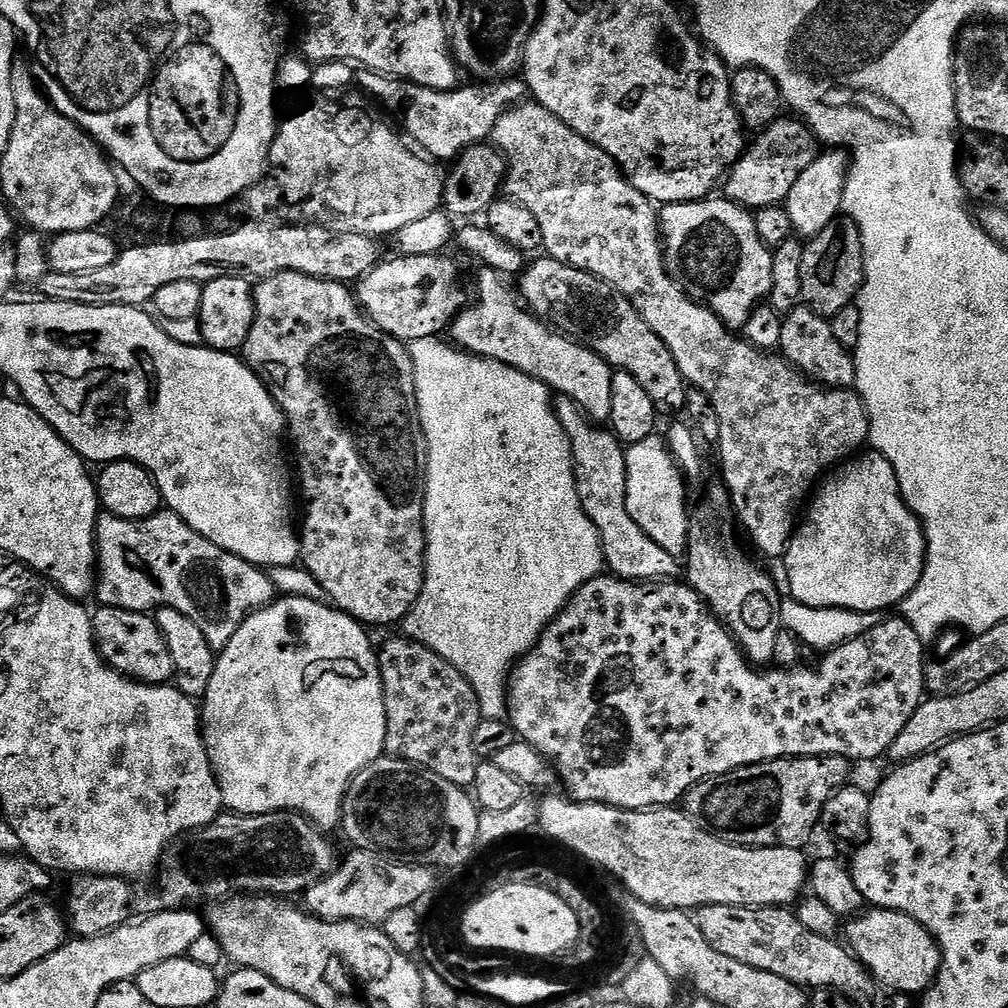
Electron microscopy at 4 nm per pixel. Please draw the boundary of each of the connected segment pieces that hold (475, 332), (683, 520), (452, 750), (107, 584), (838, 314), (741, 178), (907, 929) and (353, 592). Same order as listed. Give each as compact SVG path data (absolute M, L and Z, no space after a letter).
M484 268L481 273L476 280L476 301L461 308L450 325L451 343L472 356L497 360L530 378L541 380L553 393L574 401L589 420L607 422L614 369L584 344L556 331L519 303L516 305L500 273L492 268Z
M653 434L650 438L642 438L642 442L627 445L624 453L626 458L626 510L630 510L630 518L638 522L638 526L662 550L666 550L674 557L685 555L688 546L688 525L690 523L690 508L688 512L688 496L684 493L686 477L680 471L675 458L669 452L667 443L659 440L659 435Z
M400 634L379 645L378 659L384 687L385 753L393 760L404 760L415 768L425 768L427 772L438 774L438 778L446 778L446 782L454 782L459 788L467 789L474 782L478 763L478 757L474 754L474 730L478 730L482 719L478 694L474 694L470 682L466 682L463 674L450 666L446 658Z
M161 510L154 513L150 518L145 520L123 520L117 516L101 514L96 518L96 583L94 585L95 599L100 599L99 603L106 608L121 608L127 612L147 612L151 613L157 608L173 608L178 614L182 614L186 618L190 618L190 622L194 622L194 626L198 626L198 630L202 630L202 634L206 634L206 642L210 642L213 650L225 648L230 642L230 638L234 638L234 634L238 630L238 626L252 612L264 608L267 604L277 599L278 593L275 586L270 582L265 569L246 562L242 558L238 558L234 554L230 554L226 550L222 550L218 546L214 546L214 542L210 542L206 538L202 538L202 534L198 534L178 515L171 510Z
M837 218L822 230L822 234L811 237L804 244L802 254L803 307L814 310L814 314L830 318L834 338L842 346L855 350L860 333L860 310L853 306L864 285L864 251L860 242L860 231L850 218Z
M778 118L768 128L759 133L756 141L747 145L740 161L729 170L723 181L723 199L732 200L743 208L772 208L775 204L783 205L787 201L794 182L807 170L818 155L818 141L803 119Z
M873 907L843 925L842 940L860 965L889 993L923 994L936 981L940 969L940 947L926 926L906 914Z
M279 272L259 281L252 297L256 313L242 349L242 359L268 388L268 393L280 407L290 429L291 447L292 444L296 447L294 468L295 471L296 468L300 471L300 492L304 495L305 506L308 507L304 529L301 527L298 532L302 566L312 575L314 582L335 607L361 624L399 625L414 606L424 585L424 475L428 469L428 446L424 442L424 432L420 429L416 384L412 381L412 359L408 357L407 347L385 334L364 315L356 302L353 289L344 282L318 280L297 272Z

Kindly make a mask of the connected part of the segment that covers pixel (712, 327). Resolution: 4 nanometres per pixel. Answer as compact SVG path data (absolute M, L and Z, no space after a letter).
M521 102L515 106L509 107L508 111L500 115L498 122L494 122L494 130L492 131L490 140L506 161L506 175L503 178L502 185L503 195L507 197L511 203L518 204L521 208L527 210L528 213L536 219L538 226L542 230L542 238L544 239L543 251L547 253L551 259L562 262L563 264L568 264L570 267L577 268L583 272L594 274L598 279L607 282L611 288L616 289L621 296L627 296L629 302L634 306L634 310L646 322L646 326L650 326L650 330L652 330L654 334L658 334L658 338L662 338L662 342L666 344L666 350L670 350L670 354L674 358L674 362L678 364L678 370L684 375L685 381L687 381L695 391L706 394L706 398L710 398L710 402L714 408L714 414L718 414L718 422L720 423L720 433L718 434L720 472L724 475L724 477L722 477L722 483L724 487L728 489L731 511L734 513L735 519L737 516L737 518L740 519L741 526L748 531L748 536L752 539L753 546L756 547L762 555L769 556L770 559L779 561L781 557L783 557L785 550L788 549L788 543L792 541L792 534L794 531L792 519L795 518L796 511L800 508L800 503L802 503L802 508L806 497L817 487L818 481L825 473L835 469L837 466L843 465L849 458L855 457L857 453L869 443L868 412L864 409L863 400L852 390L826 388L818 384L813 384L807 376L801 376L787 360L772 352L759 352L752 344L748 343L747 340L737 335L735 331L725 328L724 324L711 310L705 308L703 304L697 304L695 300L690 300L688 295L681 290L680 285L675 283L672 277L664 271L664 247L660 235L658 212L654 207L653 201L646 199L637 188L633 187L633 185L625 179L620 168L617 167L616 163L610 158L610 154L606 154L602 149L598 146L594 146L586 138L574 134L574 130L570 130L570 126L566 126L566 122L554 118L554 114L550 114L550 110L546 110L542 105L535 102Z

